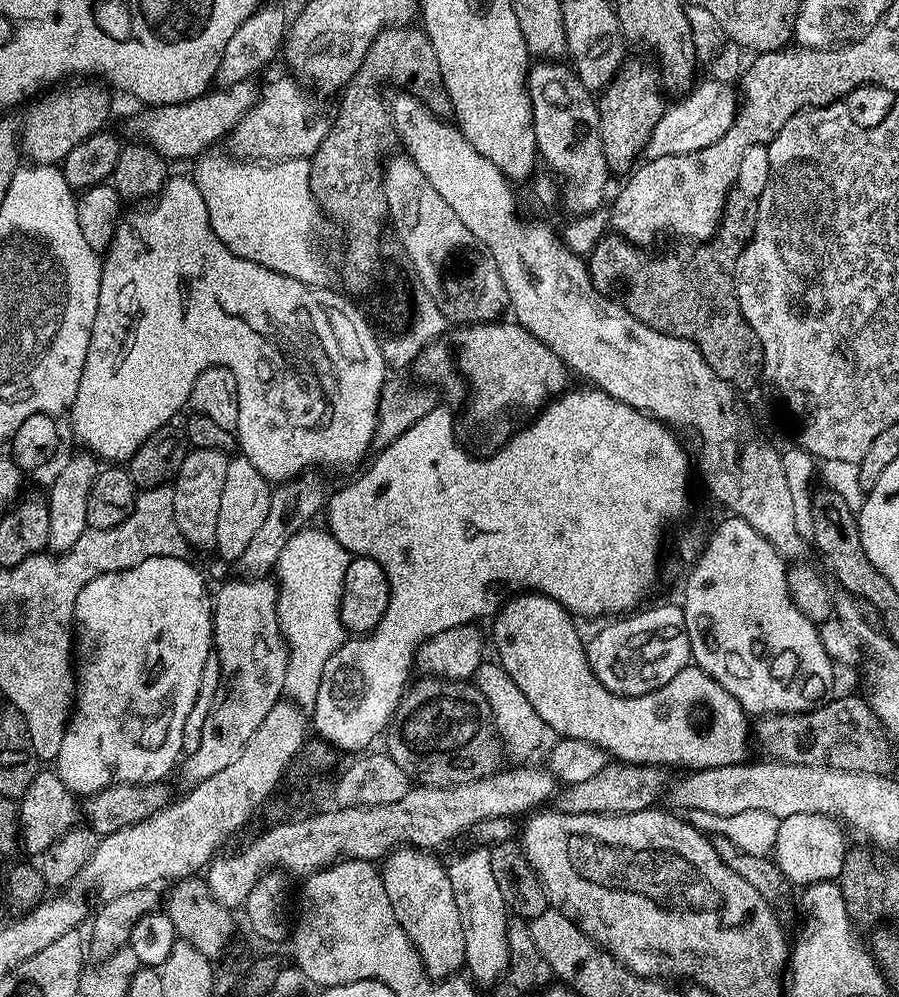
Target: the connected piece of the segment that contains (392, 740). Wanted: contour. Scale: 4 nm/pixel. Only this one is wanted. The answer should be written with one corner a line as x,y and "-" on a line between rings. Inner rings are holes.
425,675
415,684
398,702
383,737
388,756
409,778
420,786
445,788
501,771
506,760
504,745
496,734
490,706
475,683

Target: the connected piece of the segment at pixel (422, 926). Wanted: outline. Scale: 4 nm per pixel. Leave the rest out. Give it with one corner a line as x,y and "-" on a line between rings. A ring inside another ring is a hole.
401,846
393,848
382,860
382,875
386,894
390,898
390,906
394,906
394,914
406,930
412,944
418,950
420,961
428,975
433,978
443,978
459,973
465,967
466,938
462,934
462,918
458,918
458,902
454,902
454,890
450,886
450,878
445,861
440,861
431,851

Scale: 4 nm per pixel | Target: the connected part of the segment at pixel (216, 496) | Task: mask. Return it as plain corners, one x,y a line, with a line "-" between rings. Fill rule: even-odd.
192,448
171,485
174,490
174,522
178,522
178,530
182,530
182,538
189,549
215,549
218,509
222,503
222,486
226,486
228,462
229,457
218,450

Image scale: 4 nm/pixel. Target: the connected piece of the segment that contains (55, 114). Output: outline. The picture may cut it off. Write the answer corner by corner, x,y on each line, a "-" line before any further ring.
64,82
51,90
45,91
39,97
38,102
27,105
28,113
22,116
20,126
20,150
25,157
33,164
54,164
59,165
86,138
90,138
95,132
101,131
108,120
108,111
112,108
112,100
108,97
109,89
100,82

